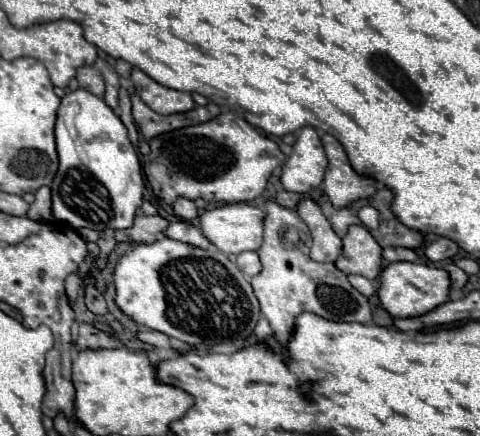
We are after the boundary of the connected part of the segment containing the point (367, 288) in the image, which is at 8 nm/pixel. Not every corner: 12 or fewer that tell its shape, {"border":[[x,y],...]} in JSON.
{"border":[[348,275],[352,287],[362,295],[374,293],[372,281],[366,277]]}

